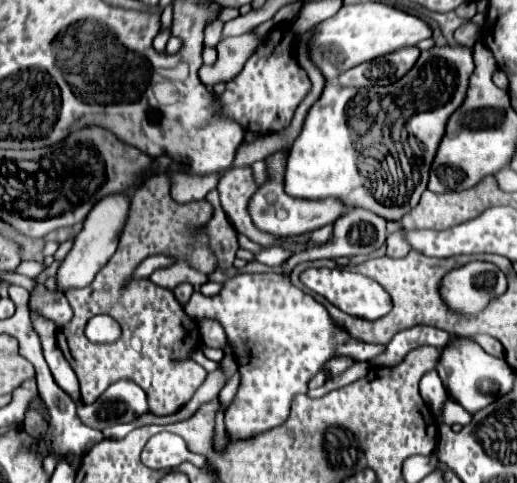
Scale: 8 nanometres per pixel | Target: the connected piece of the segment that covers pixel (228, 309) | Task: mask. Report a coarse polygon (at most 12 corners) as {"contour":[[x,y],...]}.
{"contour":[[281,272],[237,274],[185,312],[239,364],[231,440],[281,426],[347,336]]}

